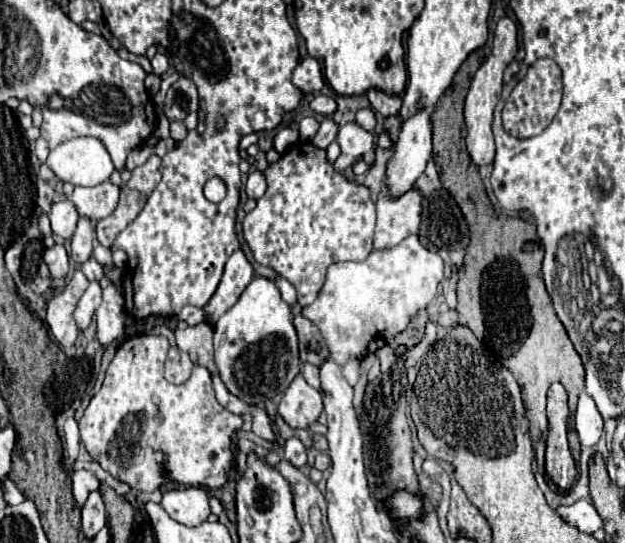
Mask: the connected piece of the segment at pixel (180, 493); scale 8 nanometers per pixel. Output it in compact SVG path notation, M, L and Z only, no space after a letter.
M203 488L171 490L163 494L161 506L173 520L177 520L183 526L197 526L205 522L211 514L209 494Z

